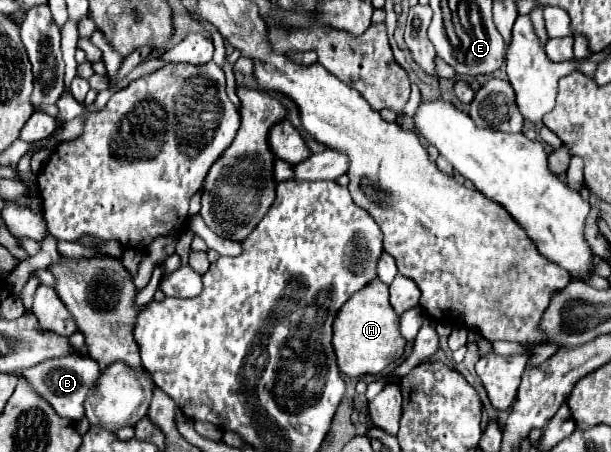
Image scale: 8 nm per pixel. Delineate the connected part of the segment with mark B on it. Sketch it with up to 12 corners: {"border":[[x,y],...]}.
{"border":[[88,354],[48,358],[30,378],[60,416],[78,422],[100,366]]}

